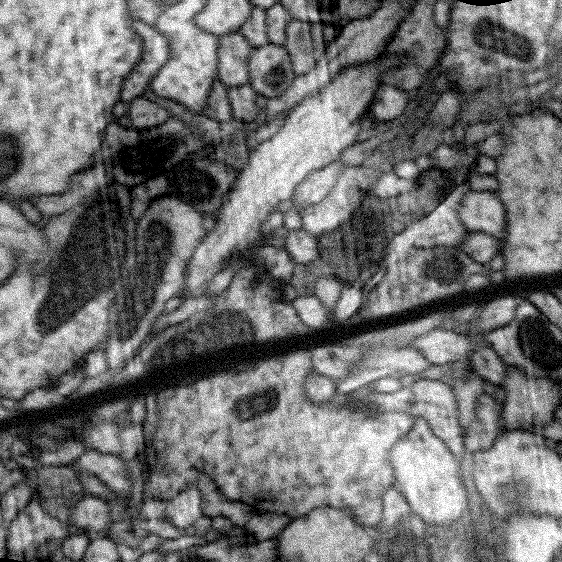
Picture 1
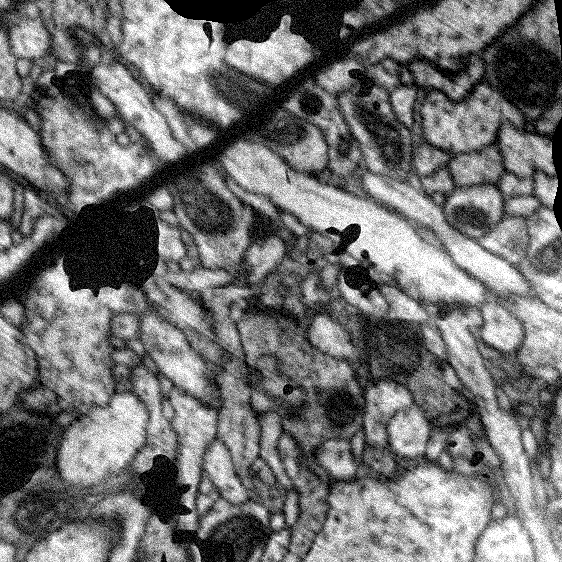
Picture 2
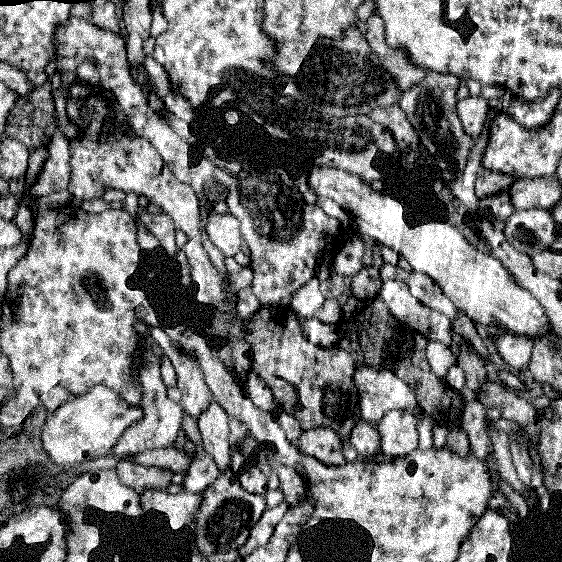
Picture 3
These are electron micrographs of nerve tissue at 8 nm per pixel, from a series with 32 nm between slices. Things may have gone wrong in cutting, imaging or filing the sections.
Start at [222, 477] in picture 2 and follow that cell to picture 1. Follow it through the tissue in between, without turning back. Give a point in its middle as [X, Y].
[442, 345]

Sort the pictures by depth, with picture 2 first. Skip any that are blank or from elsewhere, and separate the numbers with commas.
2, 3, 1

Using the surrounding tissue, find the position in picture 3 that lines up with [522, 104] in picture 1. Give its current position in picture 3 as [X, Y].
[497, 465]

